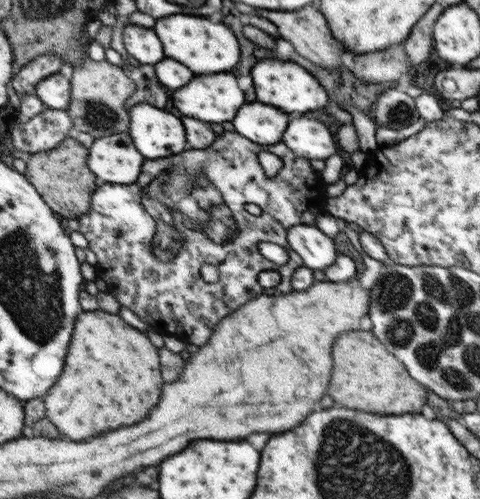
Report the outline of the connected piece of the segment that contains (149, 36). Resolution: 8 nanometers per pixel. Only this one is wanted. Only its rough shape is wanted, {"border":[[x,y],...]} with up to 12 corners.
{"border":[[129,22],[124,47],[140,64],[164,58],[153,29]]}

